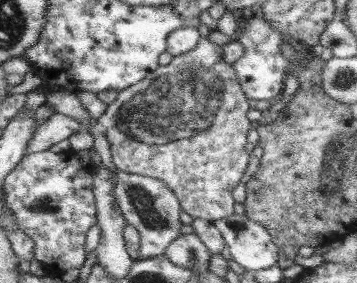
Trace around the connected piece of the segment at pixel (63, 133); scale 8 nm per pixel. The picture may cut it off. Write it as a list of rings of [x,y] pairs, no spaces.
[[[61,113],[53,114],[46,122],[37,128],[37,133],[28,143],[26,155],[41,153],[51,149],[53,145],[69,139],[71,135],[81,132],[79,121],[75,121]]]

